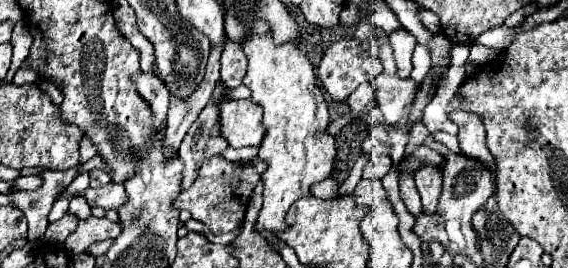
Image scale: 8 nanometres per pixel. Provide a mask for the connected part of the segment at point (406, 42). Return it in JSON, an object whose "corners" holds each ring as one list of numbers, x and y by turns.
{"corners":[[399,29,395,33,391,33,391,45,395,51,395,63,397,63,397,77,407,79,413,71,413,63,411,63,411,55,413,49,417,45,417,41,413,39,413,35,409,35,405,29]]}

